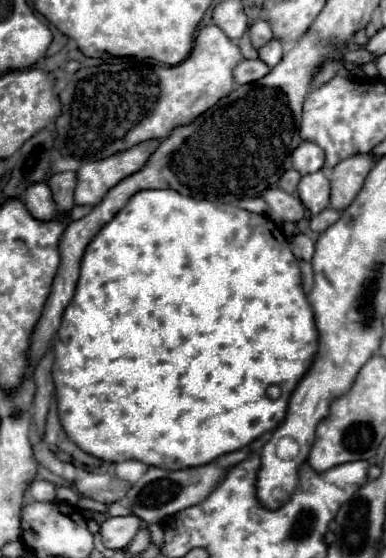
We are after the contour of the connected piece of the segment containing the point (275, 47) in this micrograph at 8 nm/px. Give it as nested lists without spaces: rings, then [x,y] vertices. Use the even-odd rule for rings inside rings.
[[[271,39],[267,45],[259,49],[259,59],[265,61],[269,67],[275,67],[283,57],[283,43],[277,39]]]

